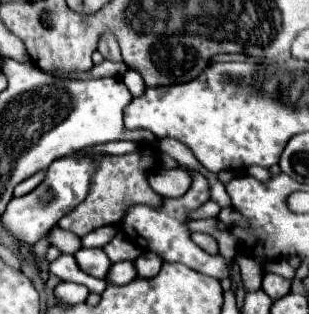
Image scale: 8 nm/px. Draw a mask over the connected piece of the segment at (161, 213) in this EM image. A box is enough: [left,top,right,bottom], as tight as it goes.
[120,173,228,279]

